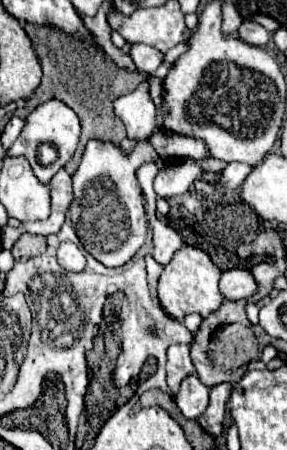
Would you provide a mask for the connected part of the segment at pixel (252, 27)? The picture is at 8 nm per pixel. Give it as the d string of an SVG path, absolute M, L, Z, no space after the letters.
M252 20L242 22L242 26L238 28L238 34L244 42L248 42L252 46L266 46L270 42L270 32Z

